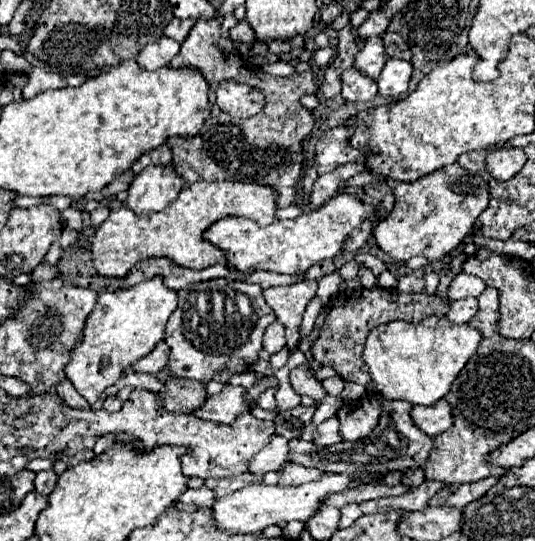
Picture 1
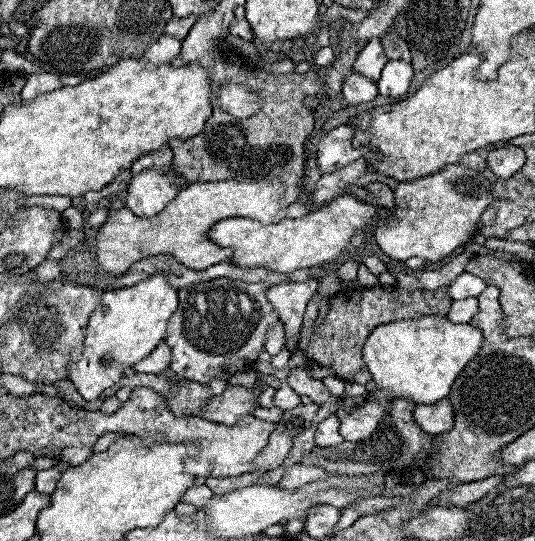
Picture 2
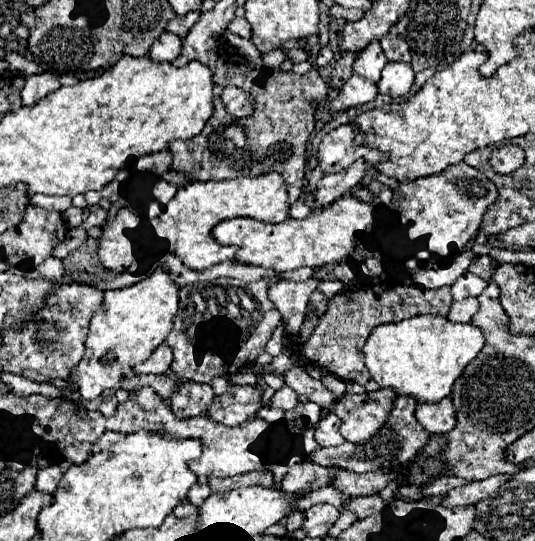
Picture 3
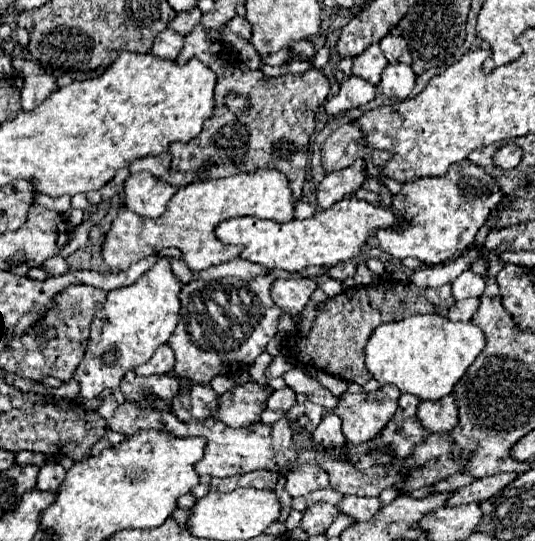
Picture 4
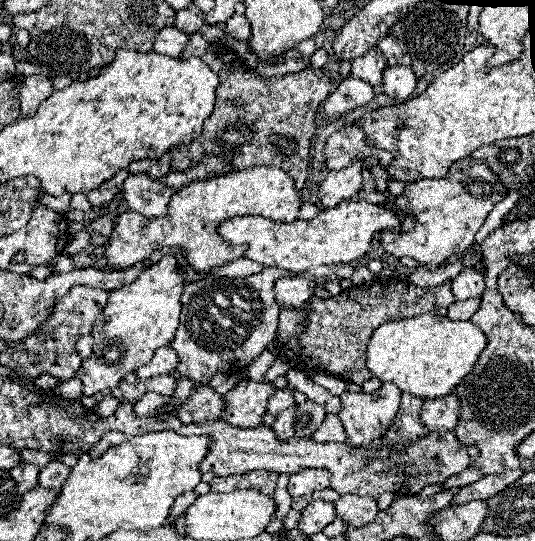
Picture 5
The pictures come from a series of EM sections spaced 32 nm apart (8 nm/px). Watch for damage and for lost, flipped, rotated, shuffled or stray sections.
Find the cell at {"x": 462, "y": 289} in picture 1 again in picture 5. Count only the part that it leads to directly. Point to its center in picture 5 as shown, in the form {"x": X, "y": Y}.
{"x": 471, "y": 284}

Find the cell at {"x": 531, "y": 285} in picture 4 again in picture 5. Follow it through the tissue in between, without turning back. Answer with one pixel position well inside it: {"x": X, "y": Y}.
{"x": 523, "y": 291}

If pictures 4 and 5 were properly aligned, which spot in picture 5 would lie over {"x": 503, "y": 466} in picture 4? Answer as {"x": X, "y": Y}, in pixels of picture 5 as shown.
{"x": 503, "y": 466}

